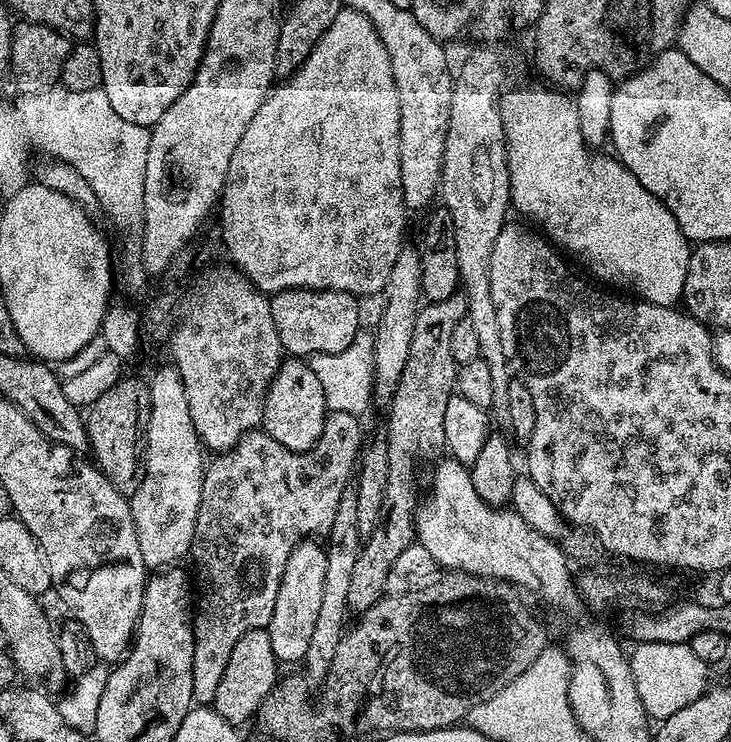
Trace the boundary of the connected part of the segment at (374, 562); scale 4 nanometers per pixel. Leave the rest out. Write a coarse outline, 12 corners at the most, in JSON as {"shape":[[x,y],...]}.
{"shape":[[468,299],[425,303],[386,415],[390,482],[348,607],[385,595],[416,540],[416,456],[445,451],[450,341]]}

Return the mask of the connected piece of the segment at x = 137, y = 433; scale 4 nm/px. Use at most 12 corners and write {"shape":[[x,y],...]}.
{"shape":[[120,379],[86,412],[95,467],[131,497],[144,477],[145,381]]}

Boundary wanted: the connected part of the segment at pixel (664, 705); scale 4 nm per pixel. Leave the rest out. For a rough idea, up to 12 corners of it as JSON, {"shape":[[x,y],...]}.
{"shape":[[637,643],[631,673],[663,722],[707,689],[689,643]]}

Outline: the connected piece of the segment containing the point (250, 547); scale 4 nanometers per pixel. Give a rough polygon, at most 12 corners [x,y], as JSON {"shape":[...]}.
{"shape":[[253,430],[204,470],[192,702],[267,629],[297,544],[327,537],[362,451]]}

